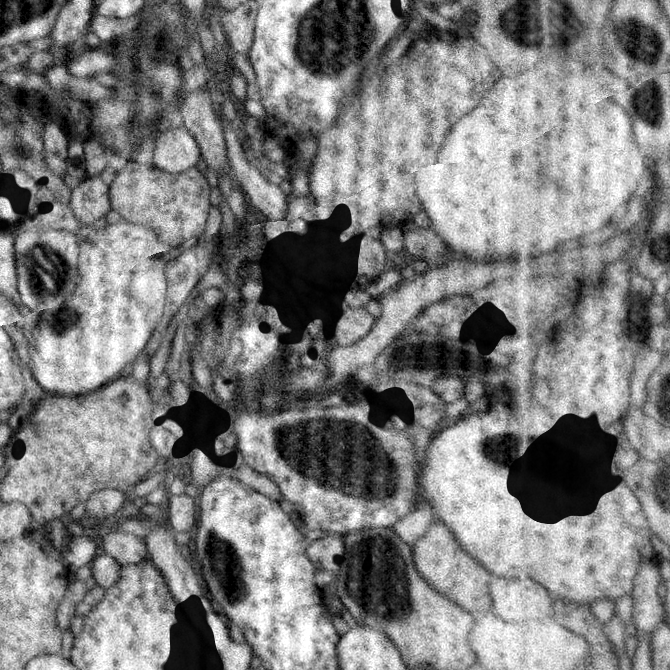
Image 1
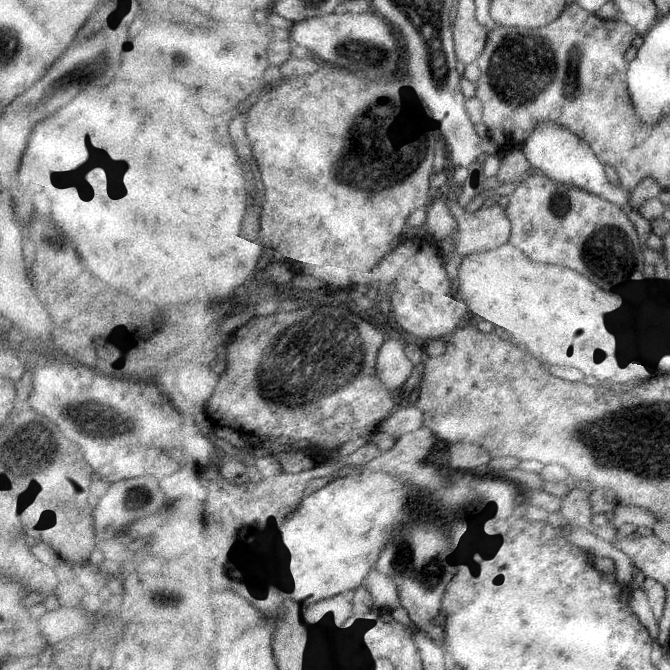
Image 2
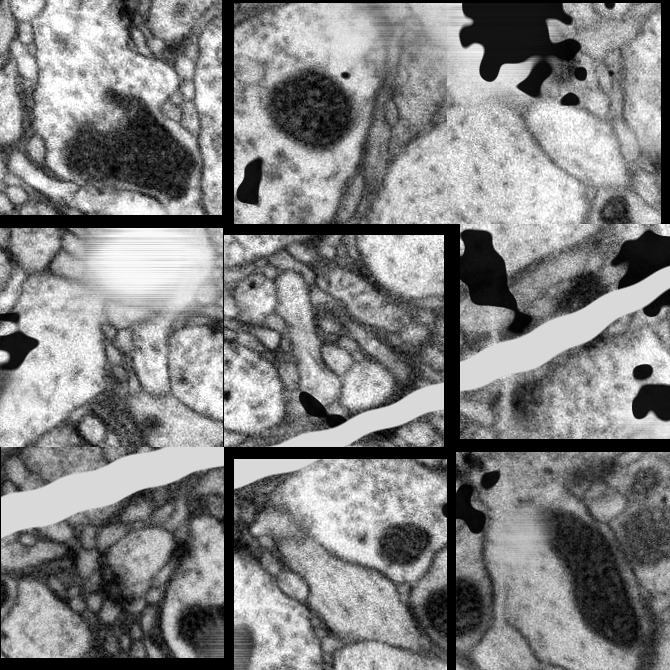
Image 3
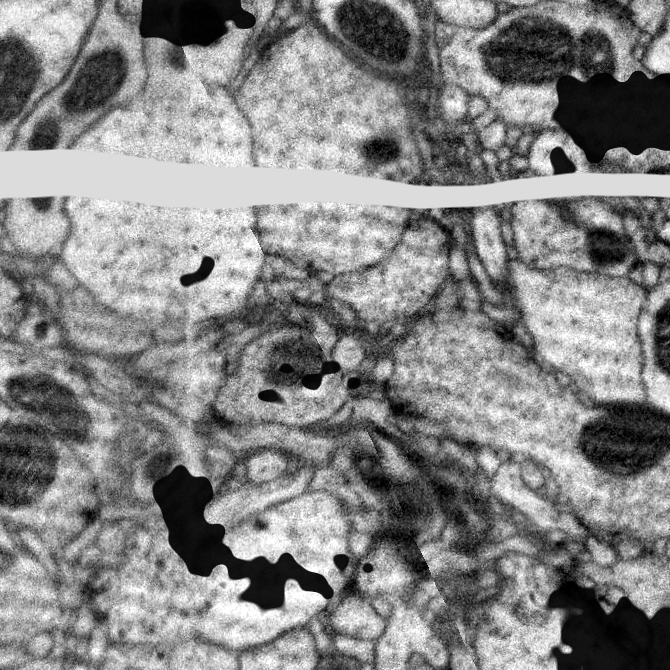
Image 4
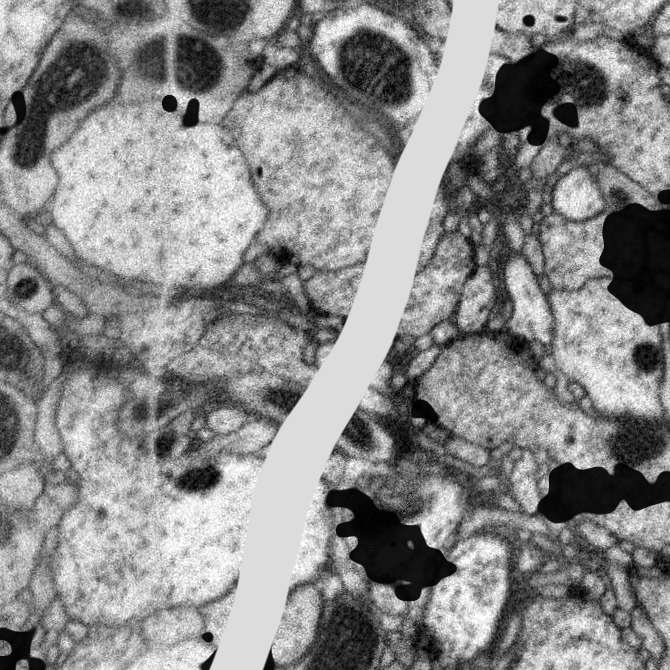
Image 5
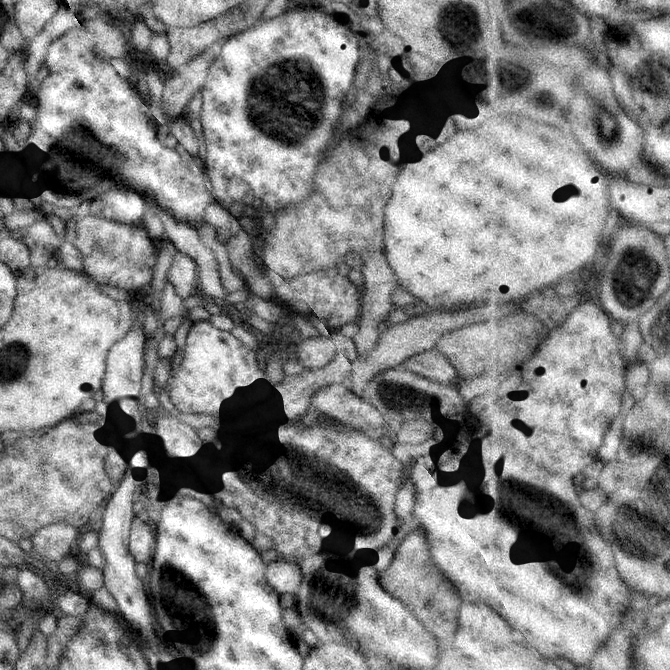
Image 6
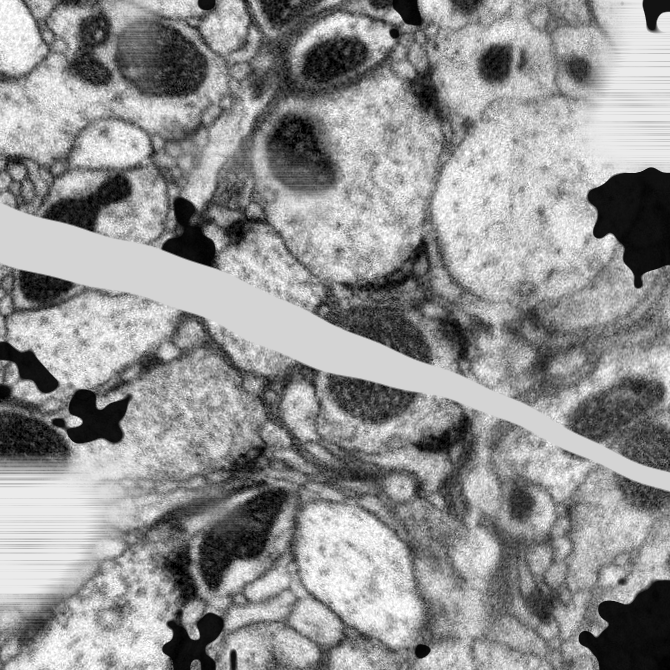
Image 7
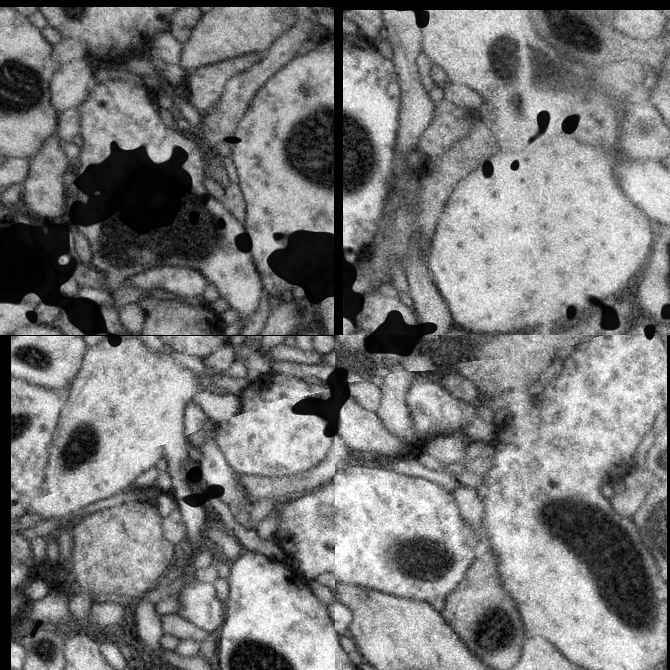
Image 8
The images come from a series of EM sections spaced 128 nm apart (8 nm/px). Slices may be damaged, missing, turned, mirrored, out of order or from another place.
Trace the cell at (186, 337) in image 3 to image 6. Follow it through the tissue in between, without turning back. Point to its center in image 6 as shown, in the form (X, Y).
(216, 375)

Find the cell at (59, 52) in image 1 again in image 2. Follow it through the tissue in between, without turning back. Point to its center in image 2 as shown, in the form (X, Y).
(636, 7)

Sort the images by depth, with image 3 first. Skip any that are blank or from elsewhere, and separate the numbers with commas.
3, 8, 6, 1, 5, 4, 7, 2

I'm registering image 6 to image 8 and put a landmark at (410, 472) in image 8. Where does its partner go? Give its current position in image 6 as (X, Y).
(367, 428)

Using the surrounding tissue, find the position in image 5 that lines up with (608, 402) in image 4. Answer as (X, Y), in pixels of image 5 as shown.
(621, 404)

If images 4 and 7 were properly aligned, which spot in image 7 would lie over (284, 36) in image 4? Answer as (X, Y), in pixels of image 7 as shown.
(414, 79)

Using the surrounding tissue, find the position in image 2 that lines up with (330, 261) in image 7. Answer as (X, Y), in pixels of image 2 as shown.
(348, 258)

